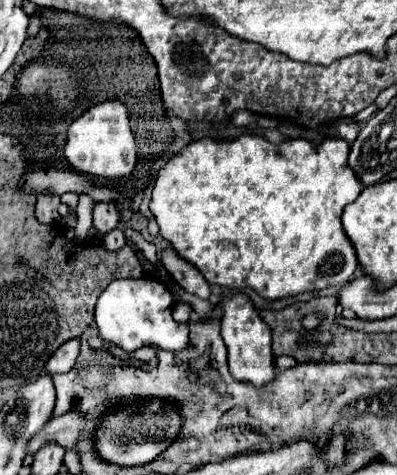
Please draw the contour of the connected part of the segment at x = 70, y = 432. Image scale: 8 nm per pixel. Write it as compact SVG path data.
M65 413L61 417L49 419L49 423L37 435L33 435L33 439L29 441L29 447L25 451L27 451L27 455L35 455L47 443L57 443L65 449L71 449L77 445L79 439L85 437L85 433L87 433L87 425L83 423L81 415Z

